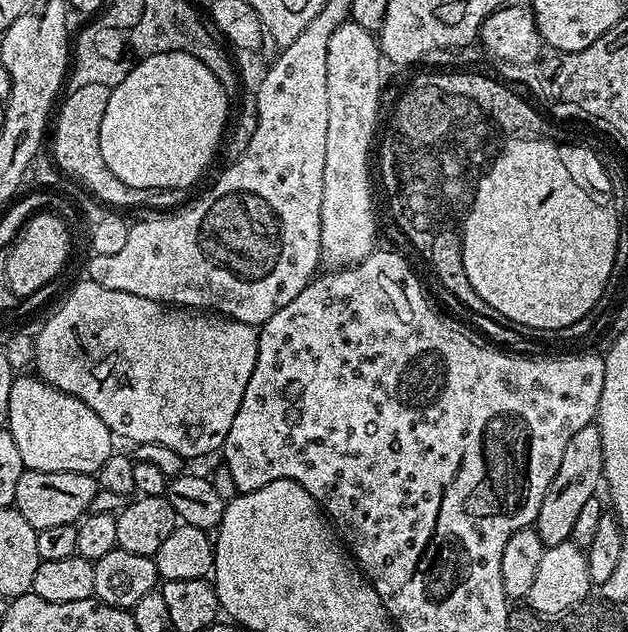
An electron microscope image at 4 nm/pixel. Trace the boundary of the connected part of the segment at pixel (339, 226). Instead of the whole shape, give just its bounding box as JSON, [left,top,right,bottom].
[319,24,385,269]

